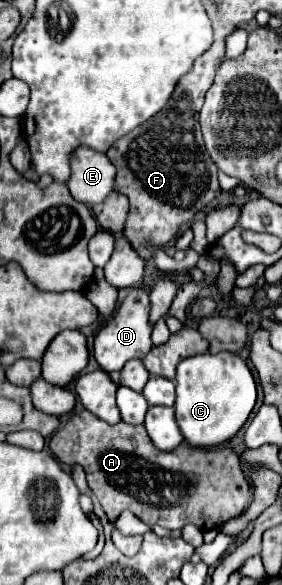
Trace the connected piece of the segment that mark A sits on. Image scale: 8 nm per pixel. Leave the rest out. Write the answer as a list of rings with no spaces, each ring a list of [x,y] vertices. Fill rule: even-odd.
[[[88,410],[72,412],[68,422],[52,434],[50,450],[60,462],[80,464],[86,470],[88,486],[100,500],[110,524],[130,504],[142,504],[142,508],[150,508],[146,516],[138,516],[142,522],[160,524],[168,530],[180,530],[186,524],[212,530],[242,514],[252,500],[250,484],[232,448],[204,450],[180,444],[172,452],[162,452],[150,442],[144,426],[130,426],[126,422],[110,426]]]

